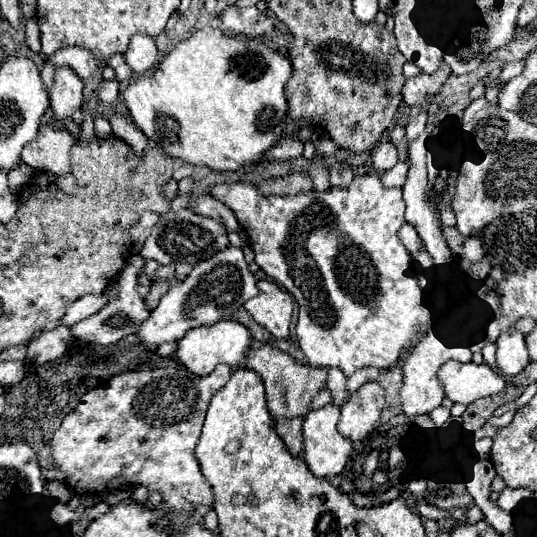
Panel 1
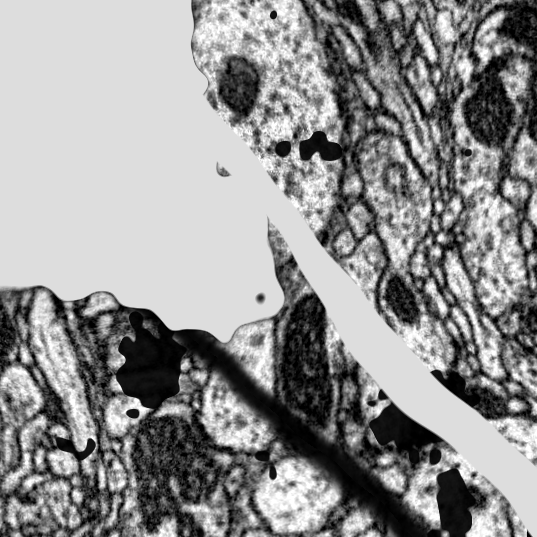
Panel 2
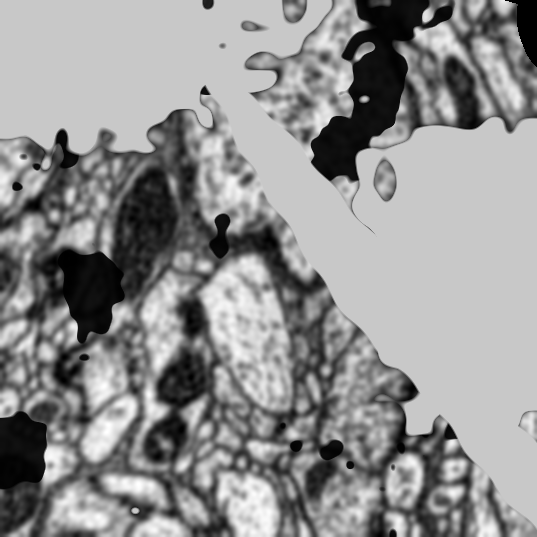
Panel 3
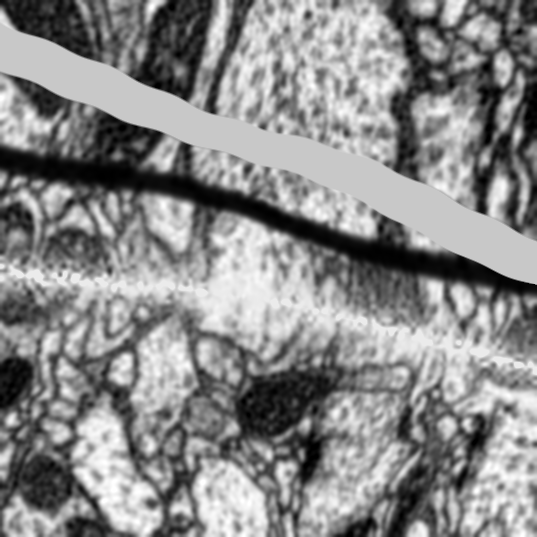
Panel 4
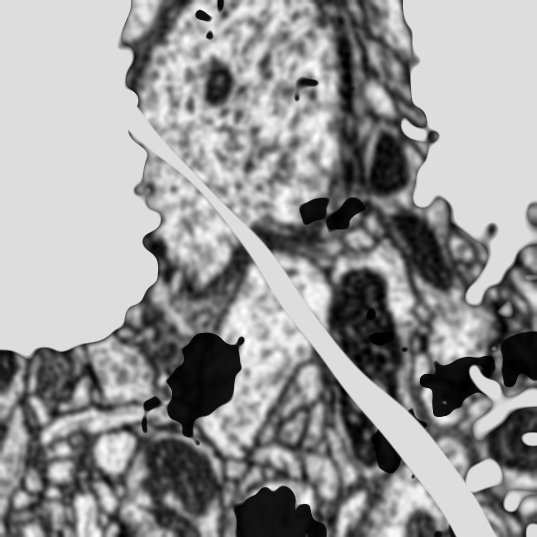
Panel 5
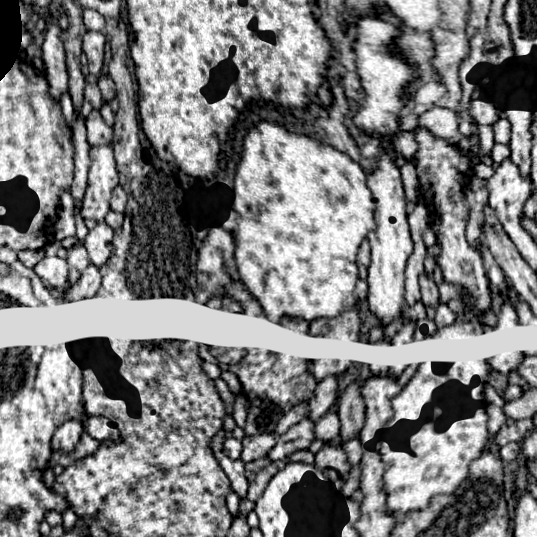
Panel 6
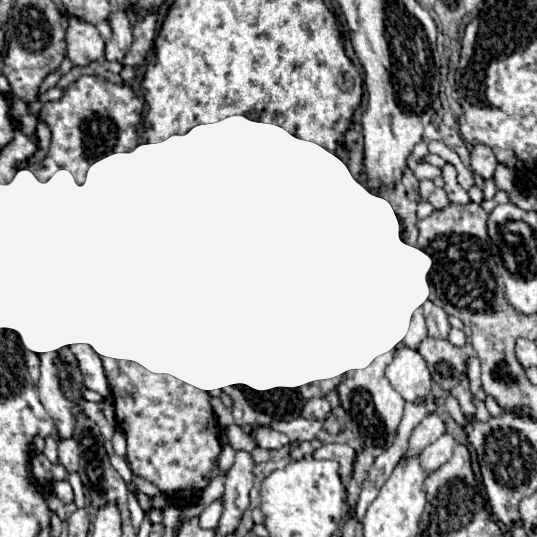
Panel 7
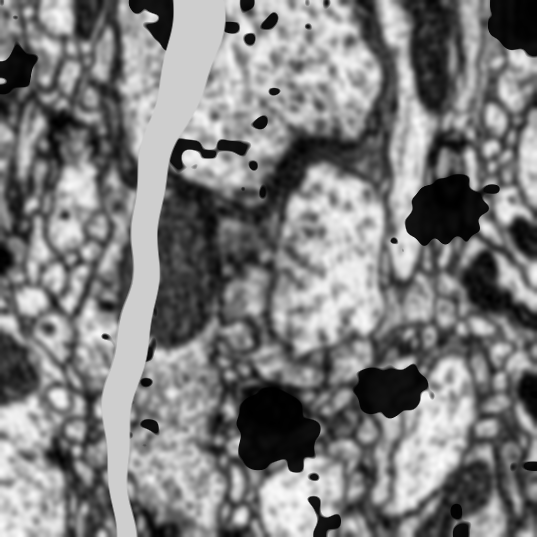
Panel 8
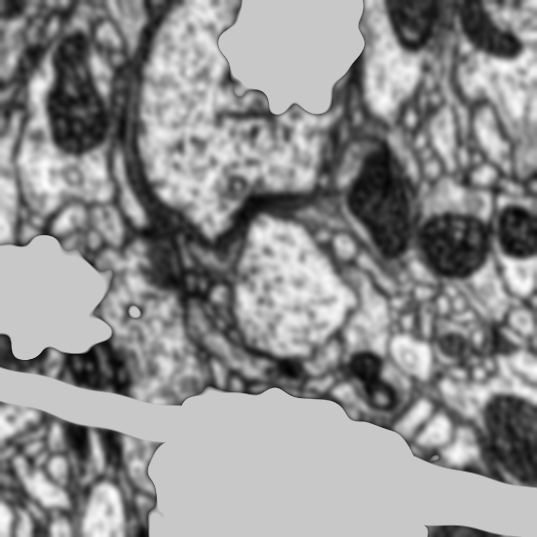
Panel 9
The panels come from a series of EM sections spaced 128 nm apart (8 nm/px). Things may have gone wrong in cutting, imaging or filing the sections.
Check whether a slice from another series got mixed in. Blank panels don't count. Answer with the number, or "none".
1

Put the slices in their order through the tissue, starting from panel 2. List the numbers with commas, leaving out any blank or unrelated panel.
2, 5, 3, 9, 7, 4, 8, 6

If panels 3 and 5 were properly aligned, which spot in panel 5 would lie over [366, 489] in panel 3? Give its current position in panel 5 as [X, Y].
[145, 479]

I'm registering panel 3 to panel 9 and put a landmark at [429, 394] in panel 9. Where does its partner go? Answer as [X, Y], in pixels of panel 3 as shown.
[97, 449]

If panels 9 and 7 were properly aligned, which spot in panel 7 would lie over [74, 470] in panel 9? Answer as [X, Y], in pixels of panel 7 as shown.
[84, 464]

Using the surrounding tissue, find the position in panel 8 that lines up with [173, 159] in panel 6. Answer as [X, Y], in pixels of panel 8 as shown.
[201, 169]

